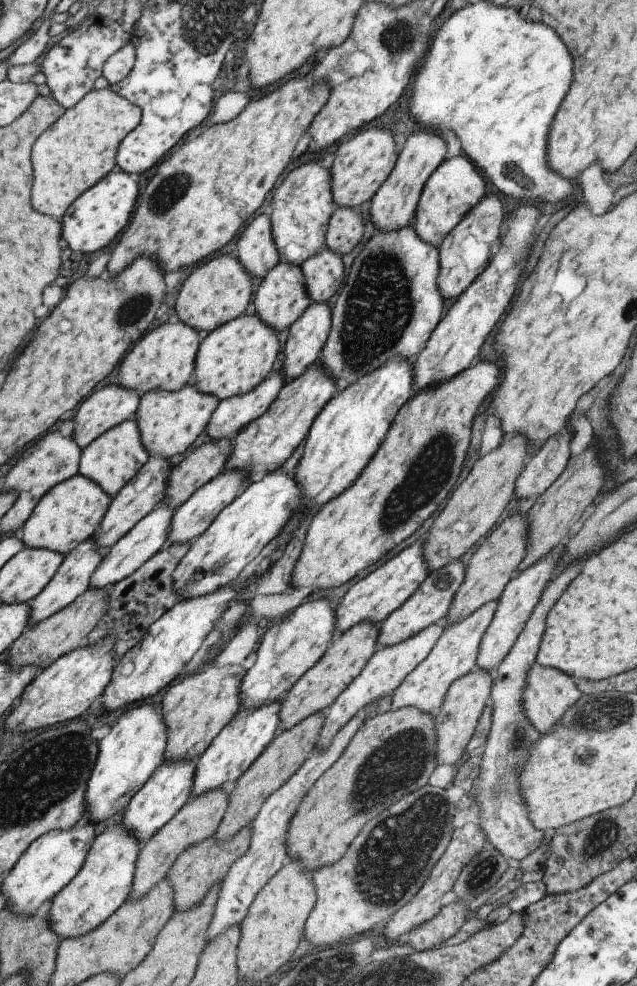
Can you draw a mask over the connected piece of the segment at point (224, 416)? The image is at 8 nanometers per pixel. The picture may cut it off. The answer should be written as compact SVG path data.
M281 370L273 372L269 378L261 381L253 390L248 393L236 395L217 403L216 409L213 410L212 415L209 417L204 431L207 436L217 441L218 439L231 439L235 436L245 425L248 425L252 420L259 418L267 408L270 402L274 401L279 389L285 384L282 378Z

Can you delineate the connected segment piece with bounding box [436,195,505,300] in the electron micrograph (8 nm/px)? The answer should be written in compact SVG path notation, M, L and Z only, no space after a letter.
M485 195L470 208L465 216L449 231L449 234L438 246L439 268L436 276L436 287L442 300L457 298L488 265L492 249L498 246L499 226L505 215L501 204L495 196Z

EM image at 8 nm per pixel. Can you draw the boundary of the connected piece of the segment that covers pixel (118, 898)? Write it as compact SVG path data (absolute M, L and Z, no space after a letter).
M120 823L107 827L92 840L77 874L46 906L50 929L59 940L87 934L127 900L140 844Z

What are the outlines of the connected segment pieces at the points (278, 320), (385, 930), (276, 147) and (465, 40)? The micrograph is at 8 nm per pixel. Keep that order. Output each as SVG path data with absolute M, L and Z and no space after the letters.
M278 262L260 280L253 302L255 316L275 333L289 328L310 304L300 267Z
M468 822L461 828L451 833L451 838L441 855L441 858L434 864L423 886L417 891L417 894L405 905L402 906L393 916L382 925L382 934L386 942L395 942L401 934L407 934L410 930L426 923L430 918L437 914L441 908L443 894L452 890L458 874L467 864L468 860L473 858L476 852L483 848L483 833L479 826Z
M303 78L289 80L277 90L265 94L263 98L249 102L243 108L243 112L231 122L217 124L187 144L181 142L174 148L175 150L171 150L169 158L158 163L155 174L149 180L148 185L139 192L131 222L110 252L104 275L114 277L125 270L133 259L141 255L155 260L155 263L161 266L160 273L167 274L177 268L187 268L207 258L209 254L219 250L223 244L227 244L237 234L237 230L261 206L267 192L273 188L283 168L290 162L289 158L293 154L297 140L308 129L317 111L326 100L327 86L325 84L305 88Z
M485 1L477 2L477 4L465 6L457 12L453 12L441 24L441 27L432 34L426 54L413 78L411 78L411 82L409 82L407 94L411 94L411 96L409 96L409 102L407 102L409 104L407 114L417 122L415 128L433 130L437 134L439 134L438 130L451 130L459 140L461 155L467 157L475 168L479 168L499 192L523 202L541 202L541 204L560 202L564 205L563 200L569 200L573 186L567 180L561 180L557 174L549 172L549 168L545 166L545 136L547 136L547 128L549 128L549 122L553 120L555 110L559 108L565 92L569 90L569 84L571 84L571 56L551 28L543 23L532 23L527 19L519 18L518 11L511 7L498 7Z

